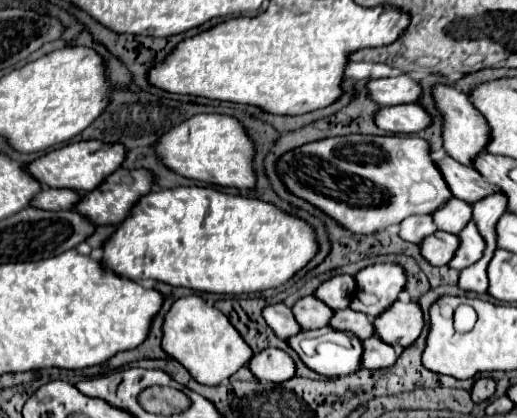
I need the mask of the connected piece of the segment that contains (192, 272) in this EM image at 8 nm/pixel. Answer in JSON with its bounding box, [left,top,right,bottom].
[102,187,318,295]

